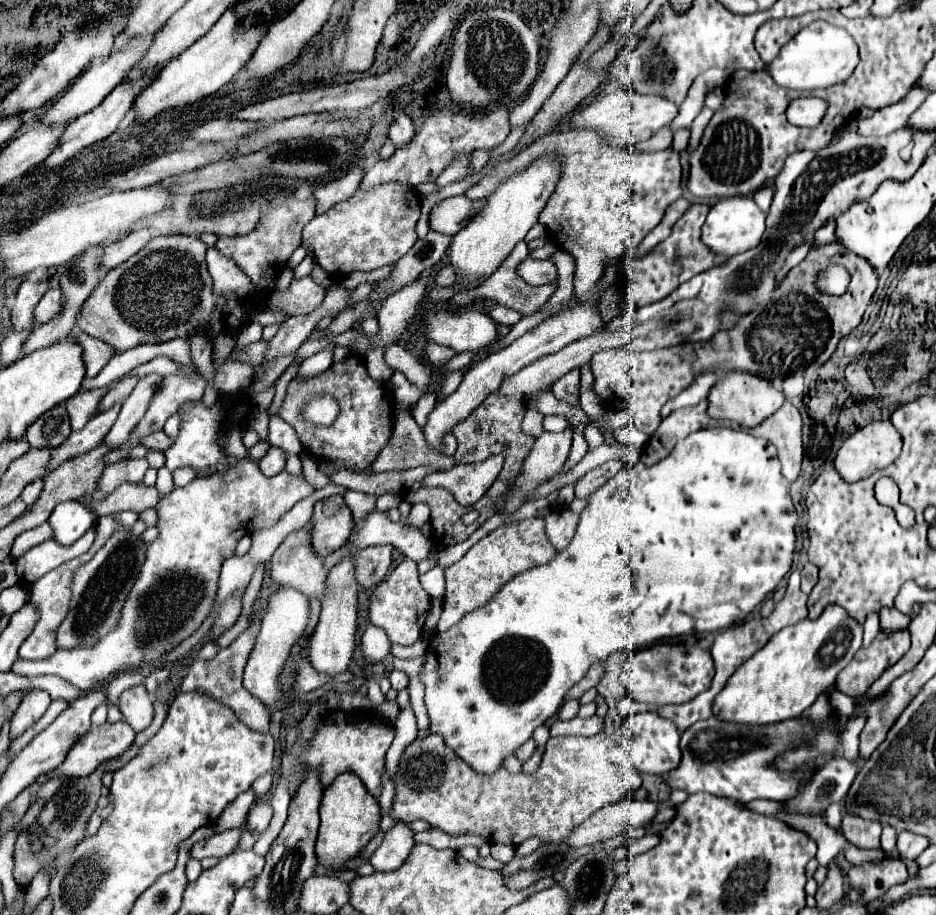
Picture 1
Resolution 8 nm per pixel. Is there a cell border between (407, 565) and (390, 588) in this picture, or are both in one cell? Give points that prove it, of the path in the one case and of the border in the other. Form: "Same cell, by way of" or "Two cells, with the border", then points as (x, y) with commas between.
Same cell, by way of (395, 577)

